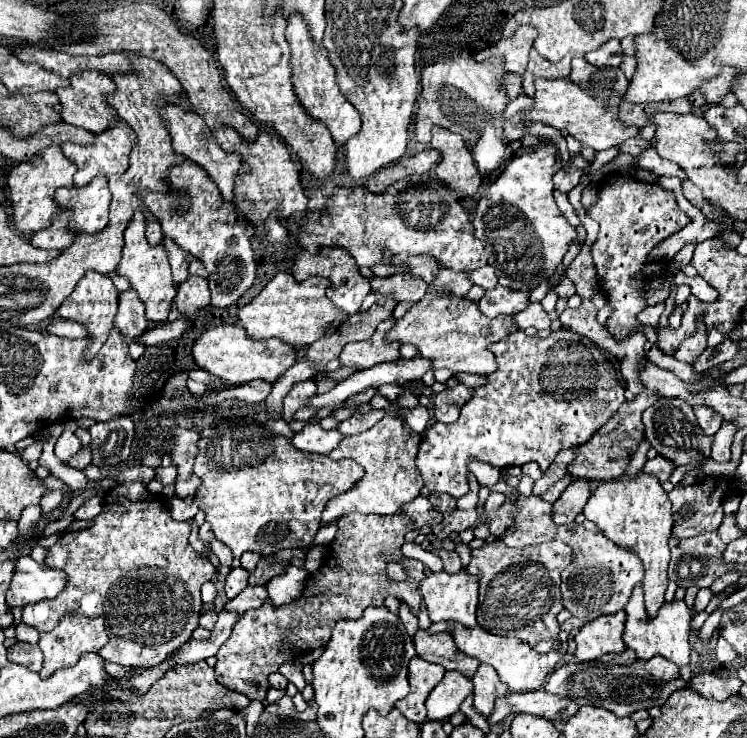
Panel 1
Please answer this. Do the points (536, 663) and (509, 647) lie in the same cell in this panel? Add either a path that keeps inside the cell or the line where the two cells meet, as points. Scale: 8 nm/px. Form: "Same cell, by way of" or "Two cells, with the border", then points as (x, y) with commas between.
Same cell, by way of (515, 658)

